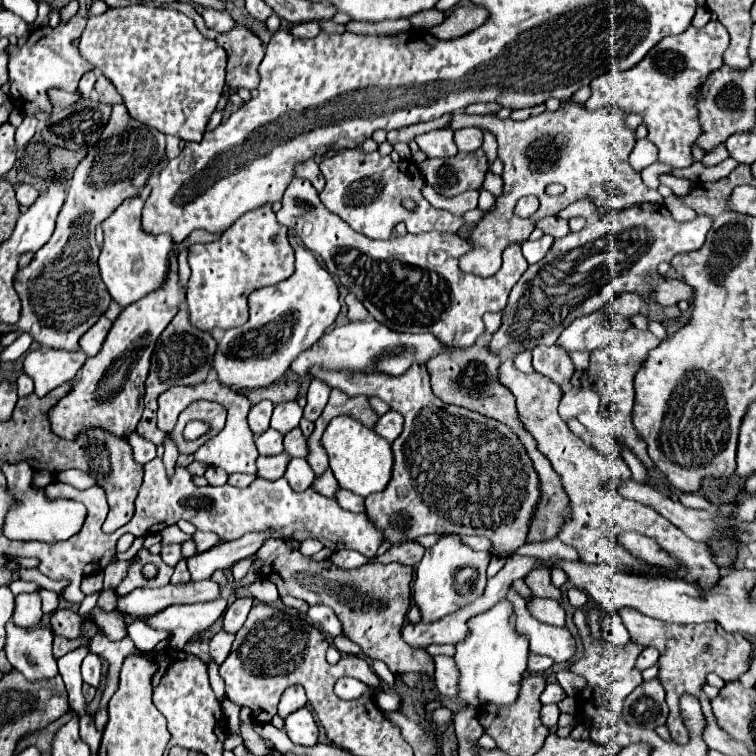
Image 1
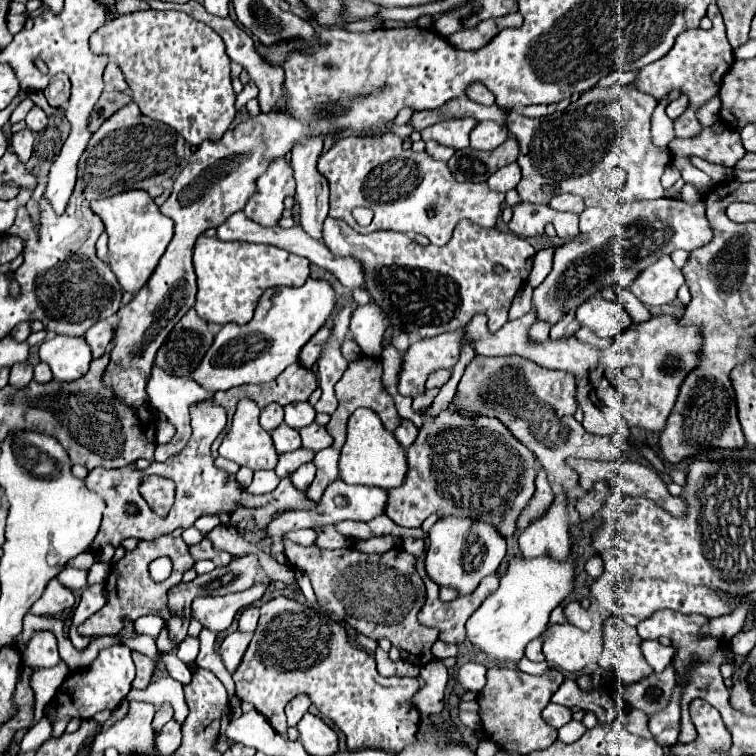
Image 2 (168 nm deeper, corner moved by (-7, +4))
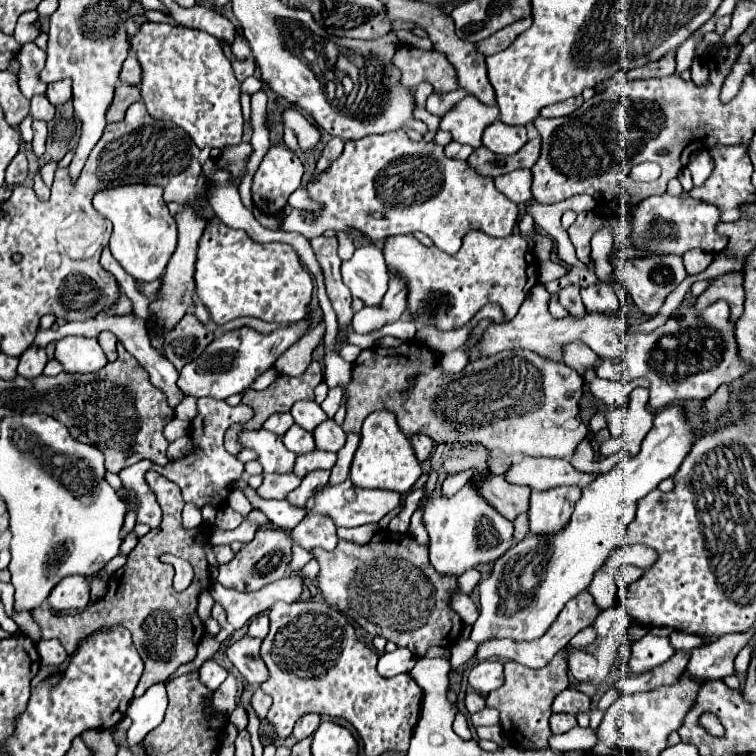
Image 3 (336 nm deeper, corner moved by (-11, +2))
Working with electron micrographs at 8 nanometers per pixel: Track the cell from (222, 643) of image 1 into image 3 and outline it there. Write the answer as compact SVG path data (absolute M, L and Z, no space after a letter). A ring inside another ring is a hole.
M246 636L228 648L230 662L238 668L242 678L254 690L270 678L270 672L268 672L264 660L260 658L260 644L262 644L262 640Z

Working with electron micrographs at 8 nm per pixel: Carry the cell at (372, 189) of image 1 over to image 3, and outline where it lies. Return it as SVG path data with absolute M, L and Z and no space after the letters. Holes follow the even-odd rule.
M394 130L382 136L364 136L358 140L344 142L344 150L334 160L328 172L322 172L318 180L308 182L308 192L314 200L322 204L322 214L316 216L312 212L304 210L292 210L292 214L284 216L280 222L280 230L284 232L298 232L304 238L316 238L324 234L324 230L338 230L338 232L350 232L358 230L366 240L378 242L388 236L398 234L412 234L416 230L430 236L430 240L444 252L456 254L462 246L462 238L470 230L482 230L488 236L508 236L514 232L520 210L518 206L508 200L496 186L492 178L480 176L466 160L450 160L444 154L444 146L432 142L412 142L404 130ZM374 212L382 212L386 218L372 218ZM302 214L310 214L316 218L314 224L306 224L302 220Z

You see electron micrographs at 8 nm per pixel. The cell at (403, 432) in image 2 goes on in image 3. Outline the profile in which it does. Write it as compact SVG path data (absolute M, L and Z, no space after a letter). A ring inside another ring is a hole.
M414 434L412 436L412 446L416 450L416 456L420 462L428 460L432 456L432 450L434 450L434 442L428 438L428 436L420 436L420 434Z

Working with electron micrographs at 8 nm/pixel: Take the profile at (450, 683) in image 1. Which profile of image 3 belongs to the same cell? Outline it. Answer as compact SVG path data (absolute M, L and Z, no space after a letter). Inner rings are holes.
M484 660L472 668L468 682L476 692L488 694L488 692L492 692L504 684L504 672L502 670L504 670L502 660Z

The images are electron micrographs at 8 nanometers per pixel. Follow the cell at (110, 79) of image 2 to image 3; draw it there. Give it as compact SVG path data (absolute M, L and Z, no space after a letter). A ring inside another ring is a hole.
M130 50L124 66L122 66L122 72L120 72L120 80L122 82L128 82L128 84L140 84L142 80L142 66L136 58L136 52Z

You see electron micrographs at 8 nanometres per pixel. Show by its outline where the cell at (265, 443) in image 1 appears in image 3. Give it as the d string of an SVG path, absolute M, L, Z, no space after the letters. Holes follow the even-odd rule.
M296 424L282 436L282 440L284 440L284 446L294 454L308 454L308 452L316 450L312 432L308 432Z

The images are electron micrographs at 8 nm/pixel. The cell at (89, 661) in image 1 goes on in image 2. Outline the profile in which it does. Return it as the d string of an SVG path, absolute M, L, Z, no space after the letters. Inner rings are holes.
M122 644L116 648L102 650L96 656L96 660L92 662L92 666L88 666L86 670L78 670L78 675L77 671L68 675L56 694L58 710L56 710L56 718L54 718L52 736L60 736L70 718L92 718L96 712L100 712L104 708L114 710L128 694L134 674L136 674L136 668L134 668L134 662L130 656L130 648Z

